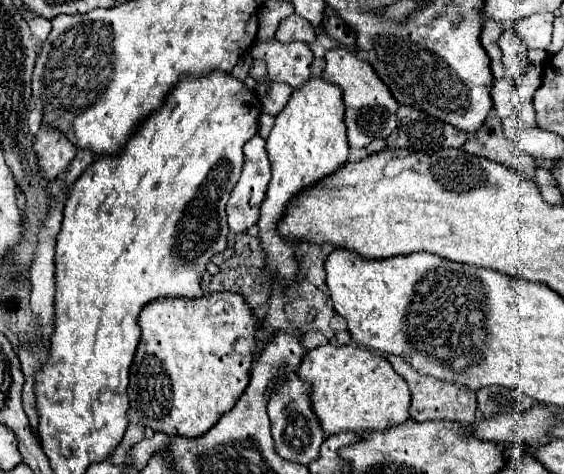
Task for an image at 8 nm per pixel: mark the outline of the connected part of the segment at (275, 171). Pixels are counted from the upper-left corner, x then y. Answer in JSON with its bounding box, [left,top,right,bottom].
[260,75,348,283]

